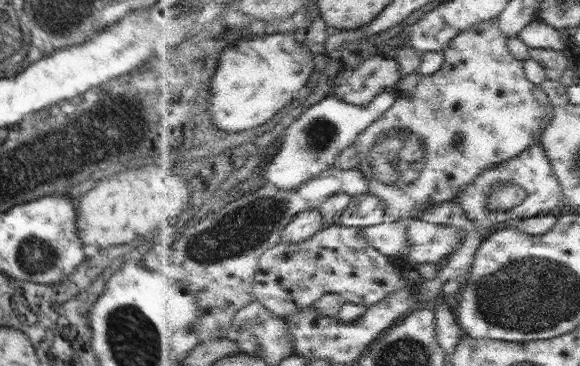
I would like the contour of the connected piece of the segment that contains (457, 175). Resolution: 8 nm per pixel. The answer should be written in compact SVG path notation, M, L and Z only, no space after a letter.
M498 19L490 20L457 36L445 50L442 70L425 75L414 96L399 96L396 105L360 135L355 144L361 156L359 169L371 182L371 193L384 201L386 217L410 222L433 206L455 200L486 170L539 145L554 117L552 97L528 78L525 61L511 51L509 37Z

